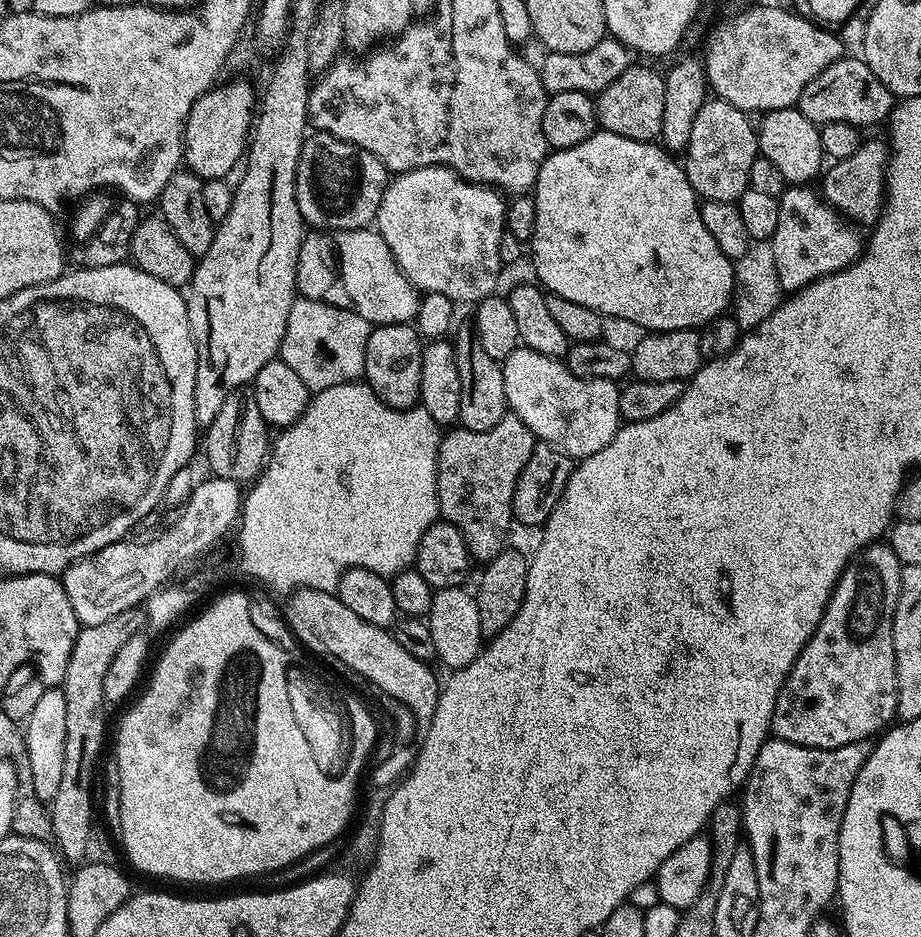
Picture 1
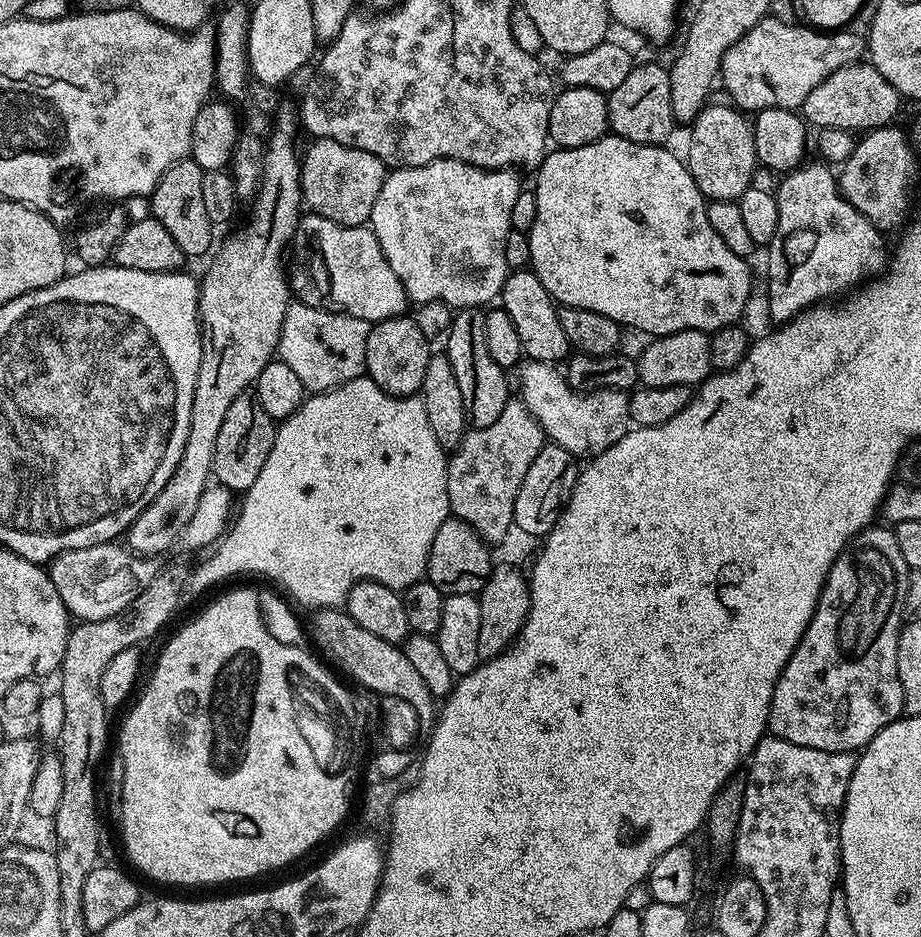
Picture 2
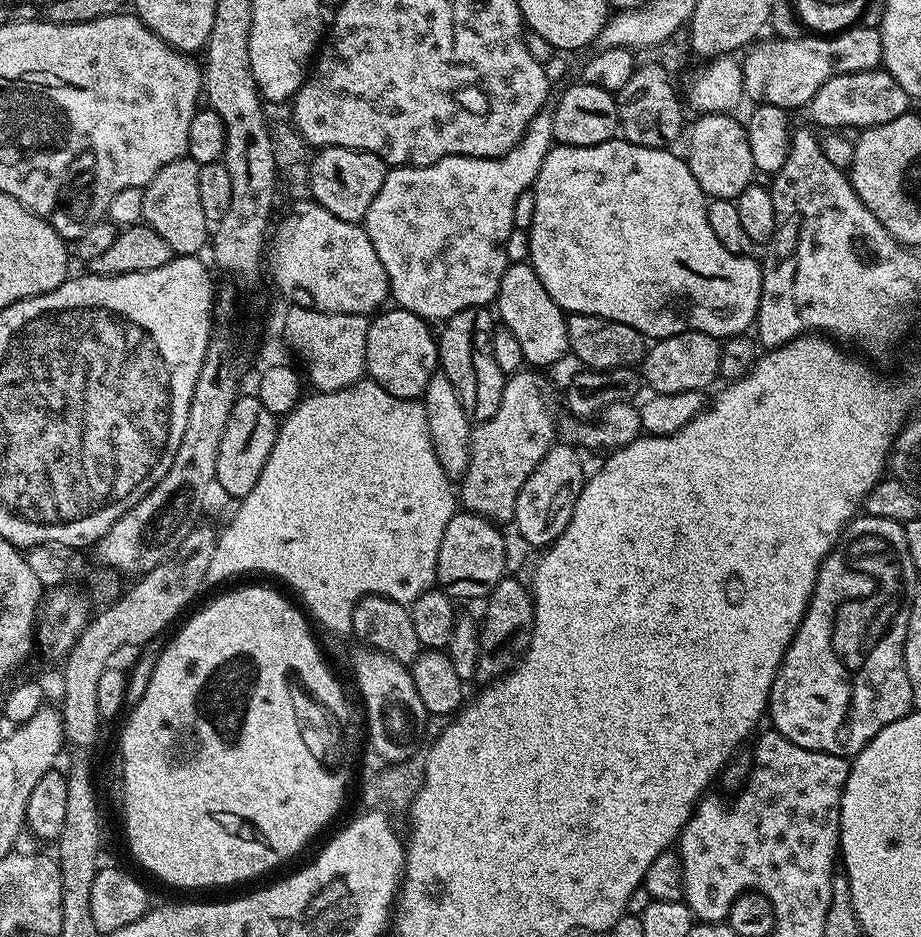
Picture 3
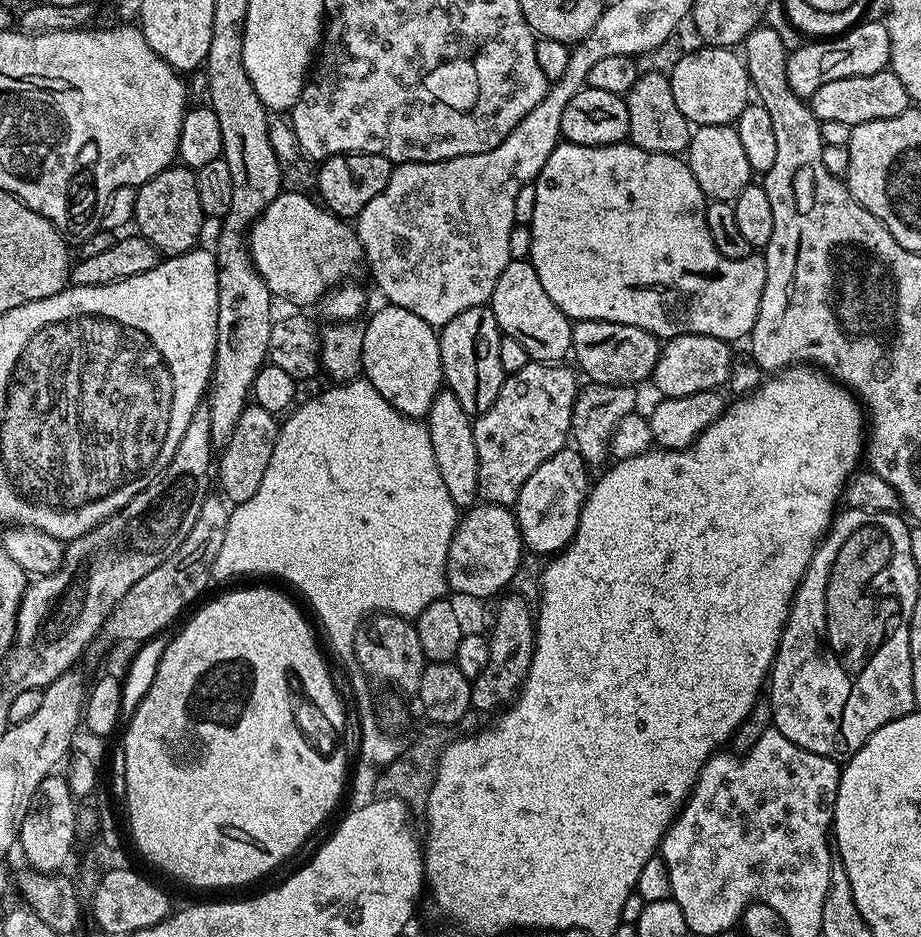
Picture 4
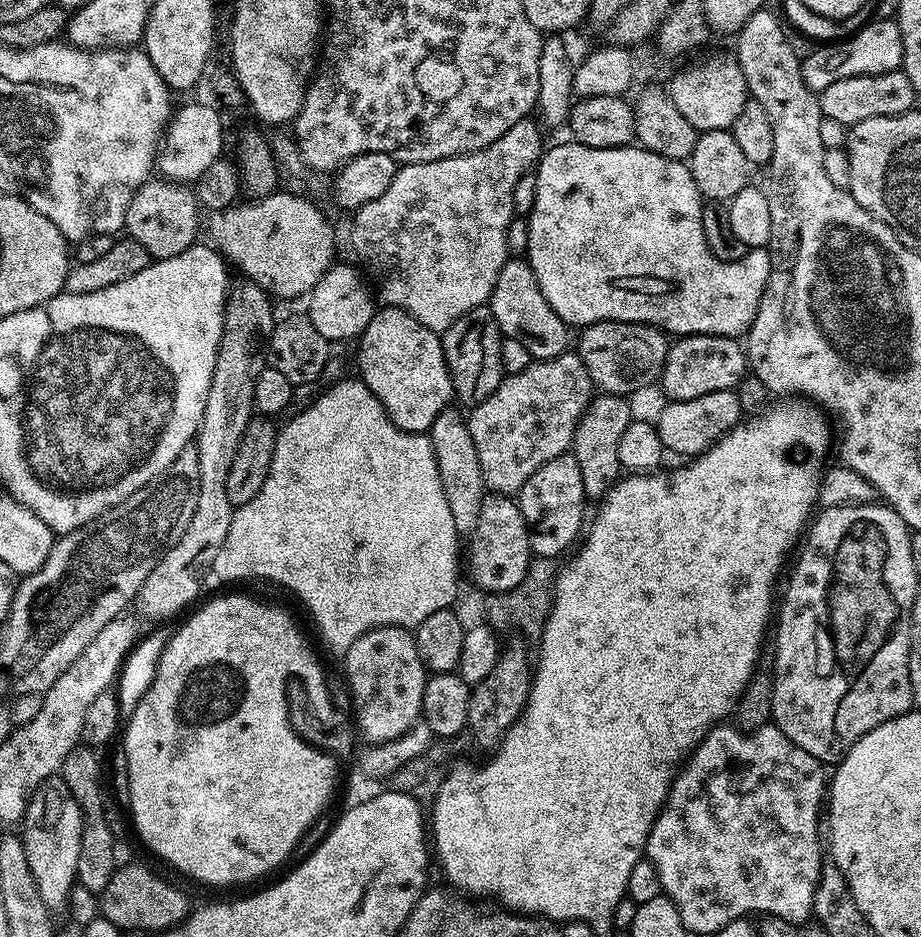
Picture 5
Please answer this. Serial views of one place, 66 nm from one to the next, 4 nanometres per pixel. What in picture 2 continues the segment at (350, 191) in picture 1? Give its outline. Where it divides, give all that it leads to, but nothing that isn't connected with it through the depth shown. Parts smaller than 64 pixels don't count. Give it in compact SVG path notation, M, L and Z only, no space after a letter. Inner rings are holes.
M313 139L308 149L303 149L300 161L300 195L303 203L308 204L313 213L342 226L358 227L367 225L372 218L374 202L378 199L378 190L382 190L382 182L386 175L386 165L374 154L366 154L366 150L358 150L350 146L342 146L342 142Z

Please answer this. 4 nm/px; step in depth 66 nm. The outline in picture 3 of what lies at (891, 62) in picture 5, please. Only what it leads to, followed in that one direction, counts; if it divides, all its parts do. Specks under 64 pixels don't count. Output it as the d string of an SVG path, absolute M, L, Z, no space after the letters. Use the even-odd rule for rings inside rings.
M853 26L835 34L803 34L769 39L753 43L747 53L749 56L742 60L744 91L749 97L753 96L753 101L773 104L785 110L803 109L823 84L838 74L865 72L880 68L882 64L879 28Z

